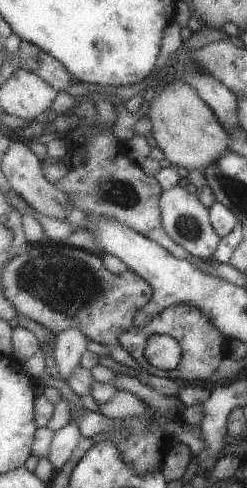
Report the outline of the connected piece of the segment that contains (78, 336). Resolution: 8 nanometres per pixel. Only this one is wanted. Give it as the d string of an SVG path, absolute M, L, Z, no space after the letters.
M67 329L56 338L54 357L57 369L64 381L68 382L73 373L82 366L81 359L87 353L87 335L81 329Z

